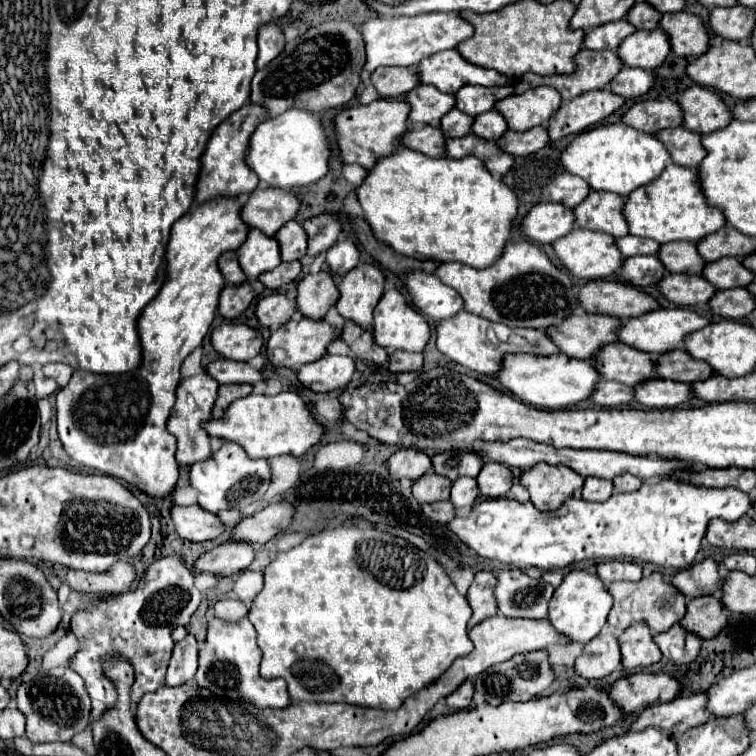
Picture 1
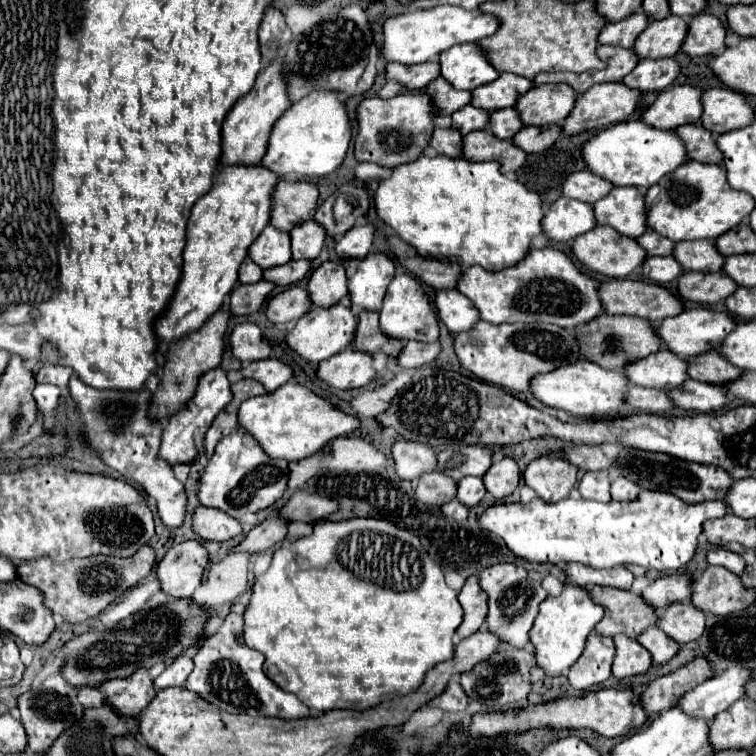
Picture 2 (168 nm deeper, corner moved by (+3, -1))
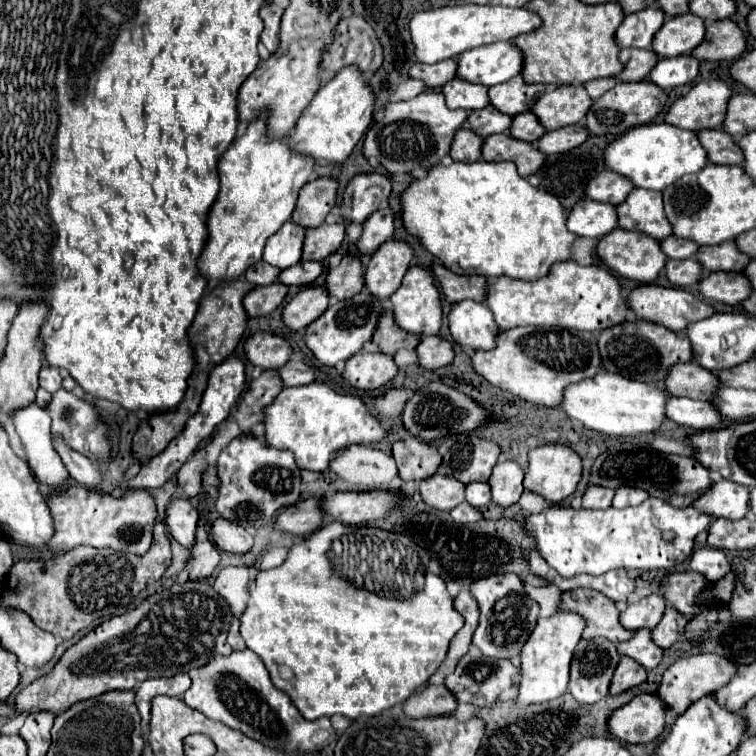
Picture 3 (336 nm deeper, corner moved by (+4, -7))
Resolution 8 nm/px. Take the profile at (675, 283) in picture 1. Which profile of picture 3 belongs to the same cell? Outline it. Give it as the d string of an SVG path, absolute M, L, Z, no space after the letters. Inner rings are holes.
M715 271L701 279L699 291L701 291L701 295L705 295L711 301L739 305L753 293L753 287L743 273Z

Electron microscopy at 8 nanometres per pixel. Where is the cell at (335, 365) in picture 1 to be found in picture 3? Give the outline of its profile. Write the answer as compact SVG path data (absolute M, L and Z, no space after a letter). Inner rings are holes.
M357 353L353 355L345 369L343 379L357 389L379 389L397 375L399 367L391 355L385 353Z

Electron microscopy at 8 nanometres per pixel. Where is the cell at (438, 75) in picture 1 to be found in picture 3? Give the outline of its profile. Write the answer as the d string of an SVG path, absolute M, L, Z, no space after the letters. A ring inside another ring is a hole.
M509 41L471 49L469 53L461 53L457 61L459 79L481 85L487 83L487 87L505 83L519 75L523 69L523 53Z

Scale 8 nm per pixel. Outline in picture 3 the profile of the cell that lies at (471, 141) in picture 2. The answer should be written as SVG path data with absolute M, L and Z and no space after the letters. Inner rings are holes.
M509 133L489 135L483 145L485 161L513 161L521 177L527 177L545 163L545 153L541 153L533 143L517 141Z

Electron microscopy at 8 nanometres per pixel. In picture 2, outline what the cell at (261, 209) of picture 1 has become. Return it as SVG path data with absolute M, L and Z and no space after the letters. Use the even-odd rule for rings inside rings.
M278 181L270 211L270 225L278 231L290 231L304 223L308 213L316 209L318 189L308 181Z

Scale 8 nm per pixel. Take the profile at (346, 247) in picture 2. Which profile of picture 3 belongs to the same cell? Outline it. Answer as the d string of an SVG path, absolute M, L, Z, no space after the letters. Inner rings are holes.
M391 207L387 209L377 209L377 213L373 213L369 217L369 221L363 223L365 231L357 243L359 251L363 255L371 255L379 245L383 245L387 239L393 237L393 221L395 221L395 211Z

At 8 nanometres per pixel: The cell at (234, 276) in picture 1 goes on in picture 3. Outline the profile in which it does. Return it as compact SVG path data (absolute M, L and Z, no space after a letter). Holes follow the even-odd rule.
M257 261L255 265L251 265L245 273L247 281L249 283L255 283L255 285L271 285L277 281L277 273L281 273L281 269L265 263L265 261Z

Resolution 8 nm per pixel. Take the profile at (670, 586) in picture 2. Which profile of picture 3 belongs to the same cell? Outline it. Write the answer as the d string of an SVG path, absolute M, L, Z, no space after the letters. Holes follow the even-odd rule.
M653 593L635 603L629 603L625 613L619 615L619 621L629 631L639 631L643 627L653 629L661 621L663 611L665 611L665 599Z

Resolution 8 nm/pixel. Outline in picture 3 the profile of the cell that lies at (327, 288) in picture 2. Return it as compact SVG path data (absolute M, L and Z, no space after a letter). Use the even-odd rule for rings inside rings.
M345 255L337 267L327 273L327 291L331 297L347 299L357 295L365 285L365 271L359 257Z

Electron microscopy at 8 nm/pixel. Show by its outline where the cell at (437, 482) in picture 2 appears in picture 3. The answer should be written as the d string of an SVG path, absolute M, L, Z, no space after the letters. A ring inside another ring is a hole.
M435 473L433 477L427 477L425 481L421 481L419 493L427 505L439 511L451 511L453 507L465 501L465 485L441 473Z

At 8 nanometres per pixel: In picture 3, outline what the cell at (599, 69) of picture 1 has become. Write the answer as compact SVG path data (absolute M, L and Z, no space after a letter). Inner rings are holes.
M633 47L621 49L619 59L625 65L623 73L619 75L619 79L623 81L643 81L645 77L649 77L649 69L653 69L653 65L659 61L657 53L653 53L651 49L633 49Z

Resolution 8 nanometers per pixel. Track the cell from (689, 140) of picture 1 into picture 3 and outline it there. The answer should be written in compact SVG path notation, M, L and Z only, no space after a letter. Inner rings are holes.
M703 129L699 131L699 139L711 163L719 163L719 165L743 165L745 163L741 147L723 129Z

